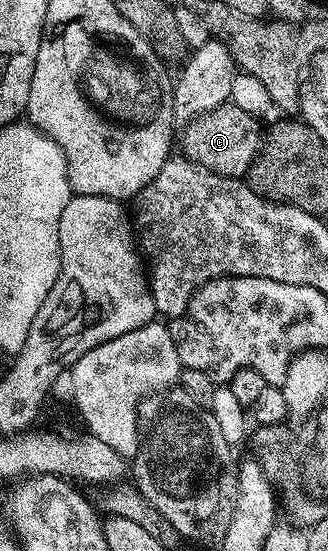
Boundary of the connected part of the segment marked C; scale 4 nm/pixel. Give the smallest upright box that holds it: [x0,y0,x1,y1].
[182,102,261,178]

